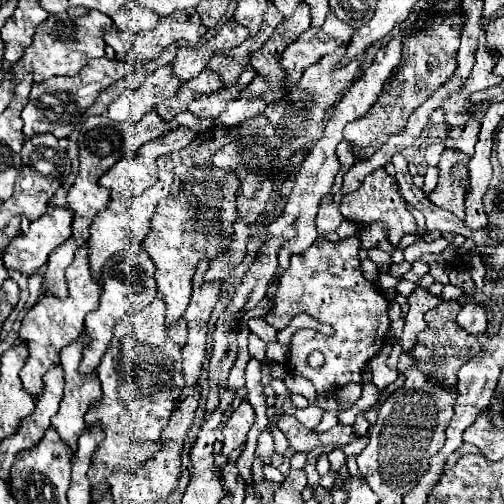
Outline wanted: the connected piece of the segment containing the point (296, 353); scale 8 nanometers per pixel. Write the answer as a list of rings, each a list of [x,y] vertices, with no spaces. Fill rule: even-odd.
[[[355,236],[337,242],[317,238],[315,244],[311,244],[305,252],[293,254],[289,270],[285,270],[285,274],[281,276],[275,304],[265,318],[267,324],[271,324],[275,330],[283,330],[297,314],[305,312],[317,322],[333,328],[331,336],[301,328],[291,338],[291,356],[287,360],[287,370],[289,374],[311,380],[317,392],[331,392],[333,388],[345,386],[347,382],[361,382],[361,370],[381,350],[383,340],[389,332],[387,300],[369,280],[363,278],[359,248],[361,242]],[[379,314],[385,314],[385,326],[379,320]],[[313,350],[325,354],[325,366],[321,370],[309,368],[307,357]],[[351,358],[357,358],[353,368],[347,366]]]

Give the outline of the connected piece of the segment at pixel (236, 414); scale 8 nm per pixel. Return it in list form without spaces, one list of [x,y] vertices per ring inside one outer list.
[[[241,402],[237,408],[233,408],[229,420],[225,422],[223,428],[223,452],[221,454],[231,454],[239,444],[245,442],[247,432],[255,420],[255,412],[249,402]]]

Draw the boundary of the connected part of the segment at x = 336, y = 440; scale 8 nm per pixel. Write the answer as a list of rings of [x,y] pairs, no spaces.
[[[337,424],[337,426],[333,426],[331,430],[323,432],[319,438],[321,438],[321,444],[337,444],[337,446],[345,446],[345,444],[357,440],[359,436],[353,434],[353,426],[341,426],[341,424]]]

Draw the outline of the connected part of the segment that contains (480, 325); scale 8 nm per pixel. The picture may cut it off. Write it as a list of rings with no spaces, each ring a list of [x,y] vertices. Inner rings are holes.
[[[467,304],[459,314],[457,314],[457,324],[473,336],[481,336],[487,328],[487,316],[485,316],[485,308],[483,306],[475,306],[475,304]]]

